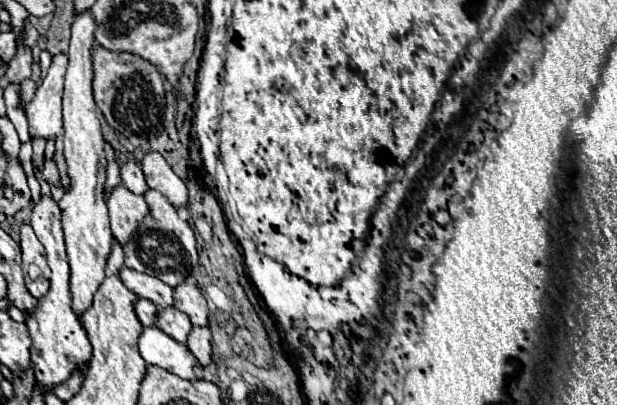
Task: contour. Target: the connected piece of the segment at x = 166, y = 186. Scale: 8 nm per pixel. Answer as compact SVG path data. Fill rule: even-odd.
M156 151L144 153L144 157L142 157L142 161L140 161L140 167L142 167L144 179L146 179L146 183L148 183L150 189L156 189L156 191L160 191L162 195L166 195L166 199L168 199L174 207L186 205L186 201L188 201L186 185L184 185L182 179L170 169L170 165L166 163L166 159L164 159L160 153L156 153Z

